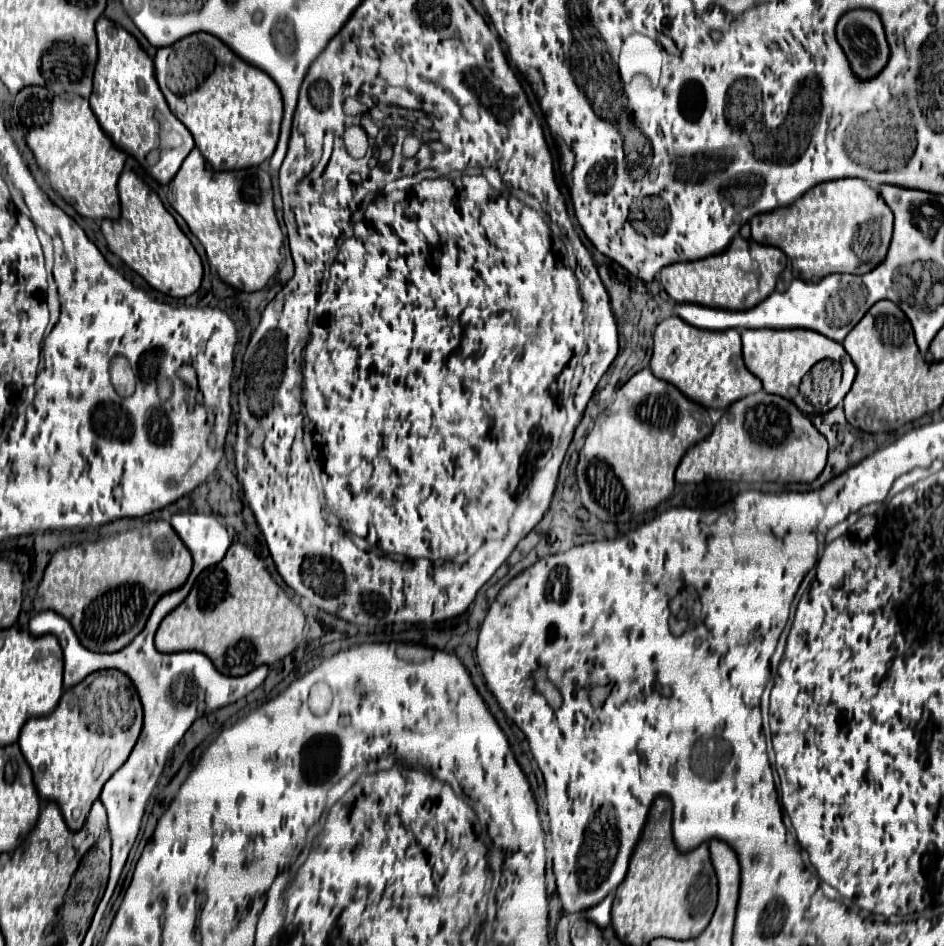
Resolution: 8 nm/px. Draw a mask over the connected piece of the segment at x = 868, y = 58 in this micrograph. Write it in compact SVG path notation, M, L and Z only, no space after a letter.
M850 10L850 12L846 12L836 26L836 36L838 36L838 42L844 48L856 76L870 78L870 76L876 76L886 66L890 50L888 50L888 42L884 38L882 22L880 22L876 12L872 12L872 10Z

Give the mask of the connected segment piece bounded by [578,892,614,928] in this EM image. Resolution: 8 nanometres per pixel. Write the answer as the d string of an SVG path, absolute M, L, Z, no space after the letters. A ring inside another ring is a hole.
M610 892L600 904L580 912L578 916L586 918L586 920L594 920L594 924L598 924L600 928L606 928L610 924L610 904L612 904L612 898L614 898L614 892Z

